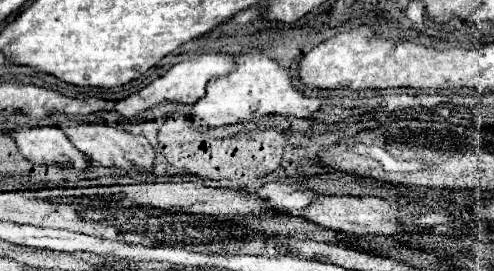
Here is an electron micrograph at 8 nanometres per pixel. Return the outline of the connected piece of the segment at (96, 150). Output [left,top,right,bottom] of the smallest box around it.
[58,121,154,175]

